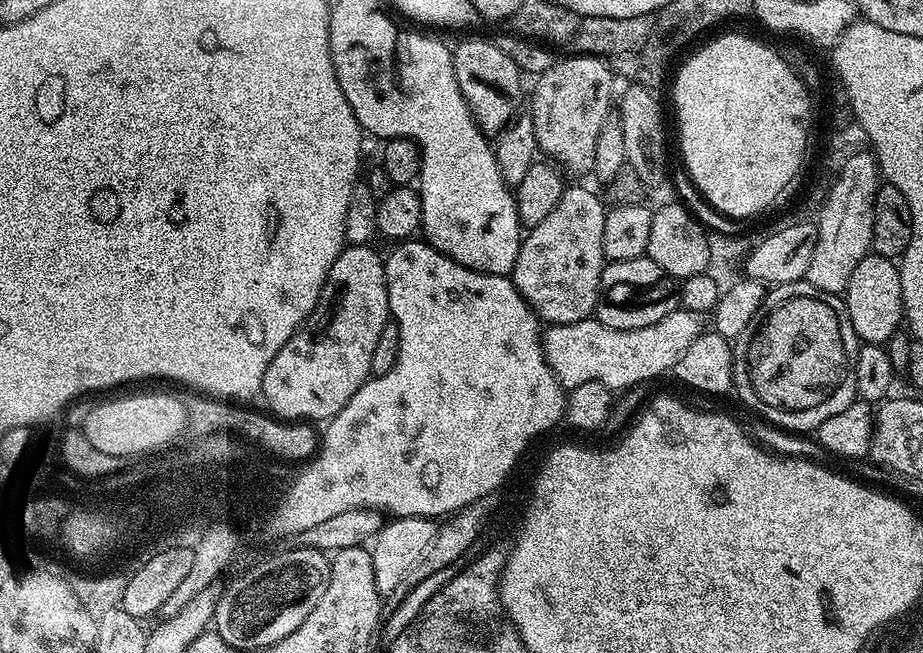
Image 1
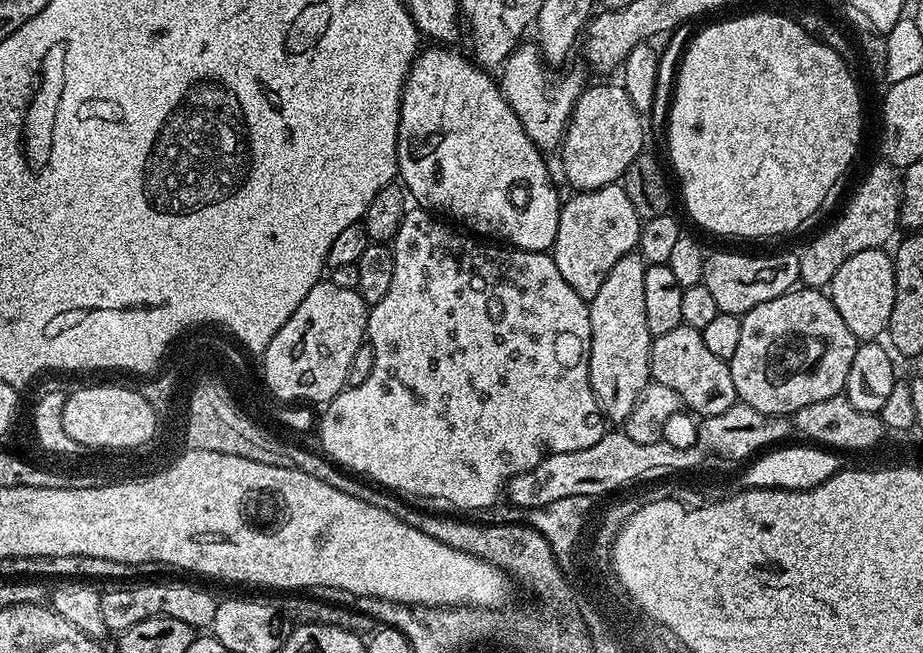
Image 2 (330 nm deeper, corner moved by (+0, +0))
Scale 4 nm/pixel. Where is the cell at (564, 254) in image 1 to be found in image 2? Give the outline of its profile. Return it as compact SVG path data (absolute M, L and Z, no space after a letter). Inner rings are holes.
M619 183L602 186L600 189L577 191L560 205L558 234L554 238L550 255L558 266L558 274L566 278L568 285L582 299L591 302L598 294L606 274L627 252L637 251L640 243L640 215L634 210L626 190Z

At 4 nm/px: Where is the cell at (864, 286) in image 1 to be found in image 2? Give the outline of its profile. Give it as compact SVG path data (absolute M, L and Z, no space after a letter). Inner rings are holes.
M875 248L862 250L862 254L854 254L854 258L846 258L830 285L830 295L838 314L842 314L842 322L850 326L860 342L872 342L883 337L888 330L890 310L894 310L896 271L892 265L893 257L886 253L884 248Z

